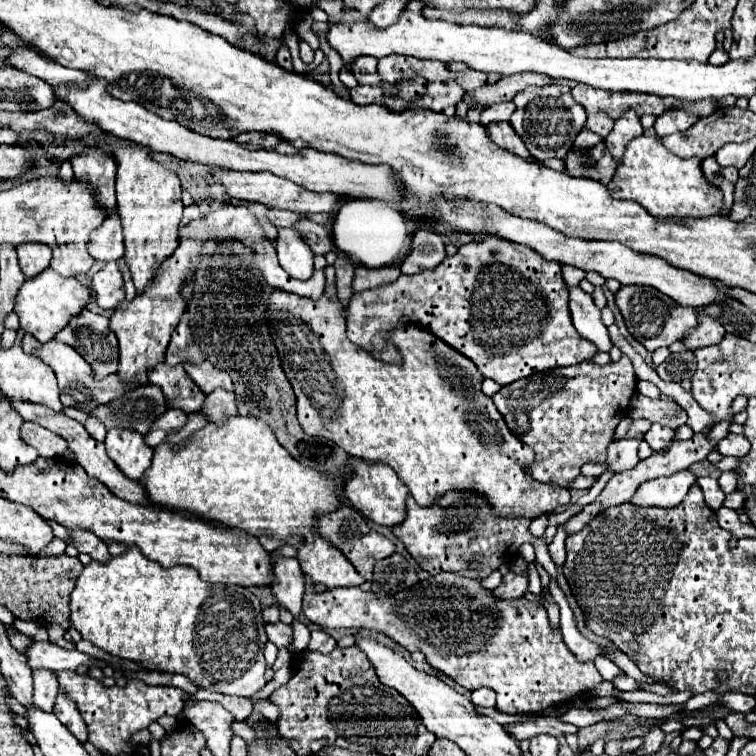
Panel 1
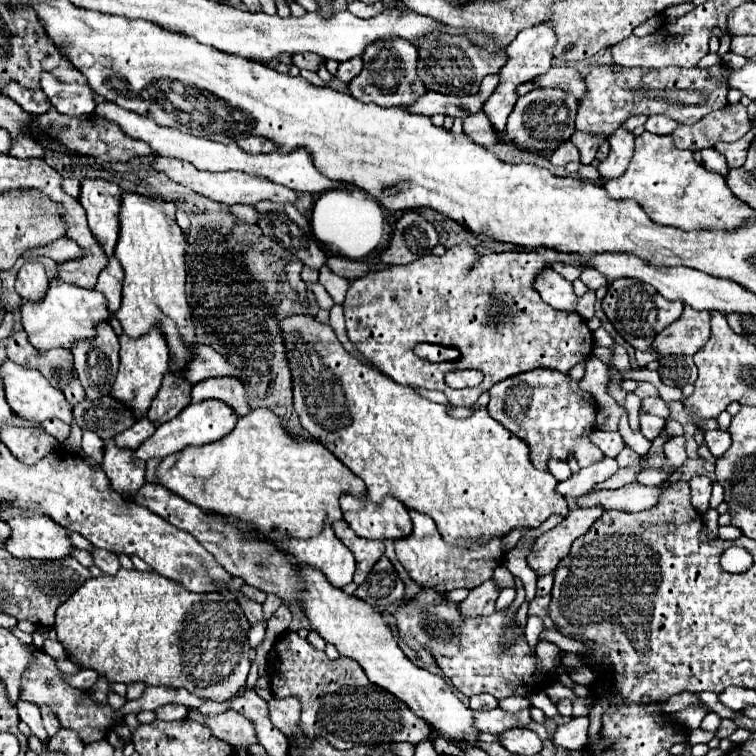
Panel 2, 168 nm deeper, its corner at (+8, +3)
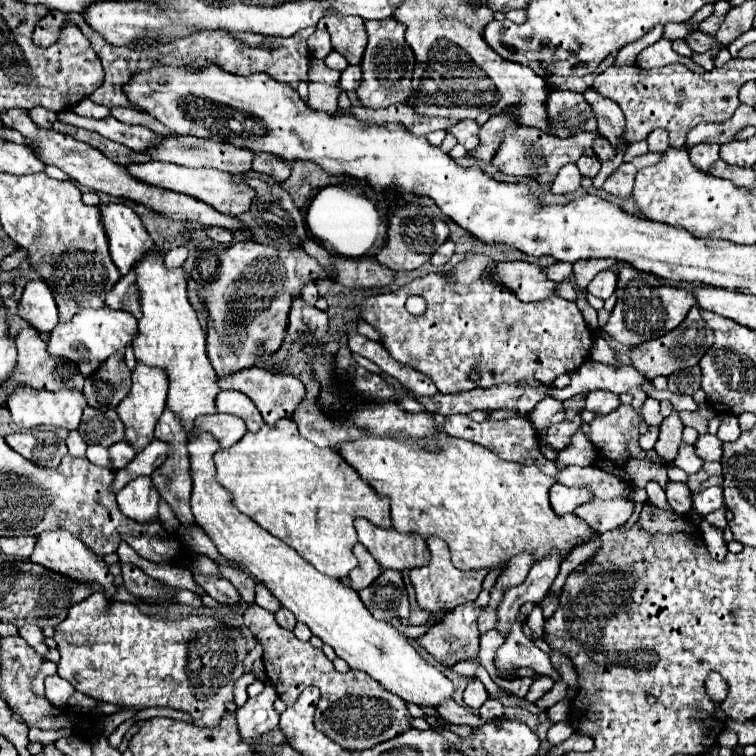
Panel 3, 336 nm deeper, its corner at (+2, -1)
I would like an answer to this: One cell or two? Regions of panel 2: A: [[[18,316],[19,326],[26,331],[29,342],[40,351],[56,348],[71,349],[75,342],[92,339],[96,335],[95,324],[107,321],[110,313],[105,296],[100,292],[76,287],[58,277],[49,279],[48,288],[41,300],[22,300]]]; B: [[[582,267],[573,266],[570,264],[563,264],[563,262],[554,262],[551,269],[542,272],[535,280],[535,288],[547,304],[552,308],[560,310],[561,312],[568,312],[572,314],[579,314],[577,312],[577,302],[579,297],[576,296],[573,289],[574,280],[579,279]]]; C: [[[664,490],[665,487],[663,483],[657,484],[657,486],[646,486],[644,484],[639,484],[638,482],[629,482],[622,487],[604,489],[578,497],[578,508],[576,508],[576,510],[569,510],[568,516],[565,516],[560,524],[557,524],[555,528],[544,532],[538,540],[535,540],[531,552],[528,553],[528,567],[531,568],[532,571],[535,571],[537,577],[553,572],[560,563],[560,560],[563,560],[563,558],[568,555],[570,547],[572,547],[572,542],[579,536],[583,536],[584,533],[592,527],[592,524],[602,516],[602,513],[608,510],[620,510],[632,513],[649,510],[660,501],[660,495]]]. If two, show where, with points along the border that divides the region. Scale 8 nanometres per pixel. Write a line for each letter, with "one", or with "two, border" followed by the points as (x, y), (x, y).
A: one
B: two, border (551, 269), (554, 269), (572, 283)
C: two, border (578, 507), (598, 504), (604, 511)

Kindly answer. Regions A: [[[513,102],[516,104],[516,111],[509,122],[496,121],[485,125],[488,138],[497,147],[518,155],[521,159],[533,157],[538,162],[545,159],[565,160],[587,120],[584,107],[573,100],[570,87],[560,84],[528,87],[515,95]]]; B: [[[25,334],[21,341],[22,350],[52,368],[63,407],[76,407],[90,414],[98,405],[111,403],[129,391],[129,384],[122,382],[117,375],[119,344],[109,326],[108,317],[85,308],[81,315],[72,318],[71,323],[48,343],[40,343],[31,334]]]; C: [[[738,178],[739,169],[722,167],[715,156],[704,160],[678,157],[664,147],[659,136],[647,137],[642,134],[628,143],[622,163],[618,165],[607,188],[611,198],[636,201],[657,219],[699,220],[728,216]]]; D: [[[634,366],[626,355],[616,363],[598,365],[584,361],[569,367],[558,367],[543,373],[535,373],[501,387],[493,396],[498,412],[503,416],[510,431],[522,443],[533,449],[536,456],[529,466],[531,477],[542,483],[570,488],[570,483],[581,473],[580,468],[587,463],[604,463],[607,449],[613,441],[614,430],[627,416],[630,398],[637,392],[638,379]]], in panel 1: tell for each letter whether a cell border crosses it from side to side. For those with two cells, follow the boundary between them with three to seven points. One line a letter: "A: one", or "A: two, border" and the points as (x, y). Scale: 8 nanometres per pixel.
A: two, border (509, 122), (520, 139), (531, 156)
B: two, border (54, 340), (69, 344), (84, 359), (96, 379), (116, 374)
C: two, border (701, 160), (700, 166), (705, 178), (723, 194), (723, 207), (720, 211), (723, 215)
D: one

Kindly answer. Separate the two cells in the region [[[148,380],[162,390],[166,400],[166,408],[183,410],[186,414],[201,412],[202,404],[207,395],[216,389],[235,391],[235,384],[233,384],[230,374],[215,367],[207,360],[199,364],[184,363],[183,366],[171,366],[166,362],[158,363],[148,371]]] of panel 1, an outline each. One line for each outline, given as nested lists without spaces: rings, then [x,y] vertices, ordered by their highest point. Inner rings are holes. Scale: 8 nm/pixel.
[[[207,360],[199,364],[184,363],[183,367],[205,395],[219,388],[225,391],[235,391],[235,384],[233,384],[230,374],[215,367]]]
[[[158,363],[148,371],[148,380],[162,390],[166,408],[183,410],[186,414],[201,412],[207,395],[196,386],[182,365]]]

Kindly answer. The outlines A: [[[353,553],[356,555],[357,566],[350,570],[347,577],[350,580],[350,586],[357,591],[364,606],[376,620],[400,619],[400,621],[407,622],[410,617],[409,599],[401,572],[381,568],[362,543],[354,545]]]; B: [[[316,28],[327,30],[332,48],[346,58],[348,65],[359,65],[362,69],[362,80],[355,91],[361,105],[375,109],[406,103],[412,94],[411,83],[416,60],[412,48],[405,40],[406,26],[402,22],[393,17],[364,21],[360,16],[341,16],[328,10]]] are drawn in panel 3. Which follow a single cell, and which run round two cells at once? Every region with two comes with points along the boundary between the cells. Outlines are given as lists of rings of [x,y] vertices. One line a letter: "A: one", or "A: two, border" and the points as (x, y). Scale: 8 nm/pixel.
A: two, border (383, 569), (368, 585), (357, 591)
B: two, border (365, 21), (364, 28), (367, 41), (361, 62), (358, 64)

